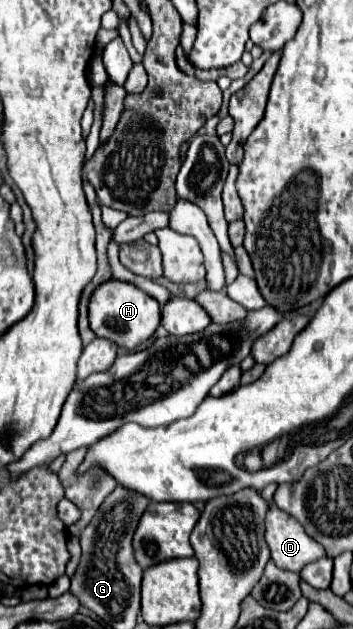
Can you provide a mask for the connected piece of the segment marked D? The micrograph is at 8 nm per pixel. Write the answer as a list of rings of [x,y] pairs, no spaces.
[[[274,503],[266,513],[264,529],[270,559],[280,569],[300,573],[300,569],[310,561],[326,557],[326,553],[322,553],[322,545],[316,545],[302,525],[298,525],[298,521],[288,513],[282,513]]]

